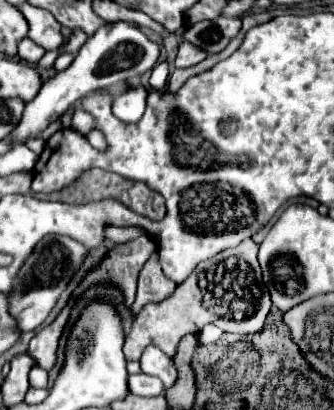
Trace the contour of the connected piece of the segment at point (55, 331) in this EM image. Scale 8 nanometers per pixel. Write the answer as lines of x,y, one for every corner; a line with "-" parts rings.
72,296
69,303
59,313
58,318
54,320
54,324
38,330
36,336
30,340
28,351
36,359
37,364
45,370
54,368
56,364
56,348
58,348
60,336
64,332
64,326
70,318
70,309
74,306
76,299
76,296
75,299

